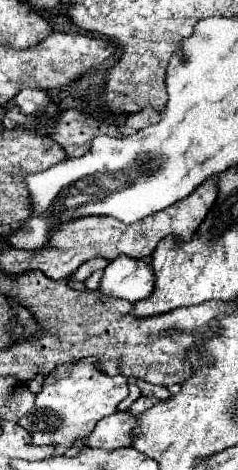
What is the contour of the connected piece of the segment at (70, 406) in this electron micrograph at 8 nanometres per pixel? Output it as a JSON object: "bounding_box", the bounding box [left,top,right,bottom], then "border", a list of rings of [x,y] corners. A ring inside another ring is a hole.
{"bounding_box":[19,359,129,449],"border":[[[83,359],[71,367],[69,377],[53,379],[47,377],[41,391],[37,393],[33,413],[33,425],[29,419],[19,423],[31,433],[31,445],[53,445],[57,449],[67,449],[79,437],[85,437],[93,431],[95,423],[117,411],[117,405],[129,395],[127,379],[123,375],[109,377],[95,369],[91,359]]]}

